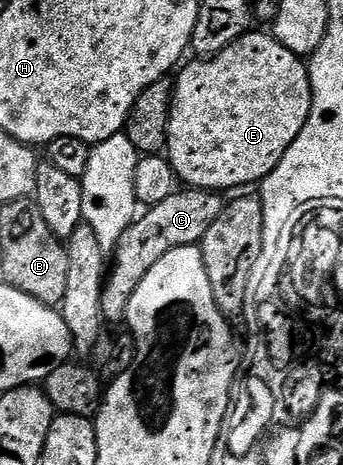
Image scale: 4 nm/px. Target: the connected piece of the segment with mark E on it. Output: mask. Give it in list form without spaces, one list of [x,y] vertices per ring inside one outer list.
[[[247,32],[243,34],[241,38],[237,38],[231,46],[221,50],[219,54],[206,56],[201,60],[194,60],[198,62],[188,63],[189,61],[187,61],[185,65],[177,71],[177,74],[179,73],[178,78],[175,77],[173,79],[174,99],[170,105],[168,140],[166,141],[164,154],[165,157],[169,158],[174,173],[178,175],[179,183],[185,184],[187,187],[195,190],[227,192],[226,190],[234,190],[237,186],[250,188],[253,182],[254,185],[261,183],[262,179],[267,178],[272,172],[272,168],[276,168],[276,164],[280,164],[284,152],[288,152],[292,140],[296,140],[296,136],[300,136],[300,132],[308,120],[310,109],[312,108],[312,88],[310,87],[310,71],[307,63],[303,61],[299,55],[288,52],[288,48],[284,48],[284,44],[280,44],[274,38],[273,33],[254,33],[255,32]]]

